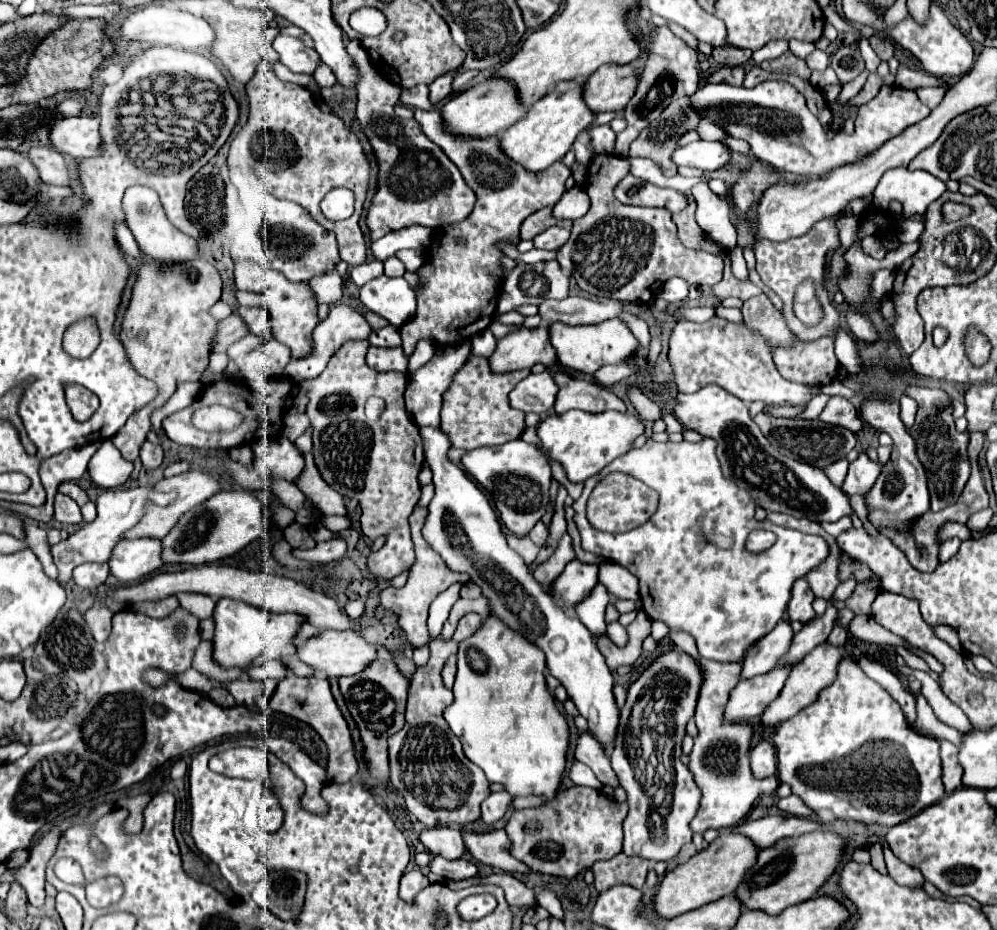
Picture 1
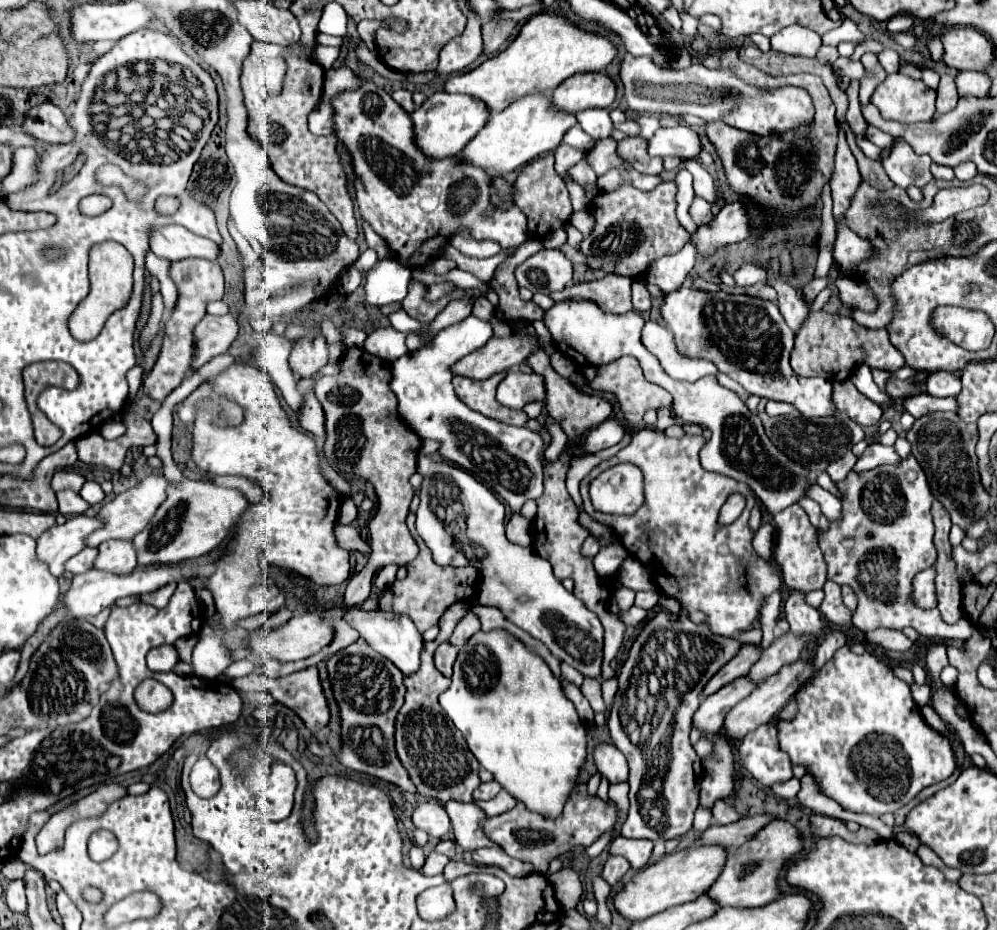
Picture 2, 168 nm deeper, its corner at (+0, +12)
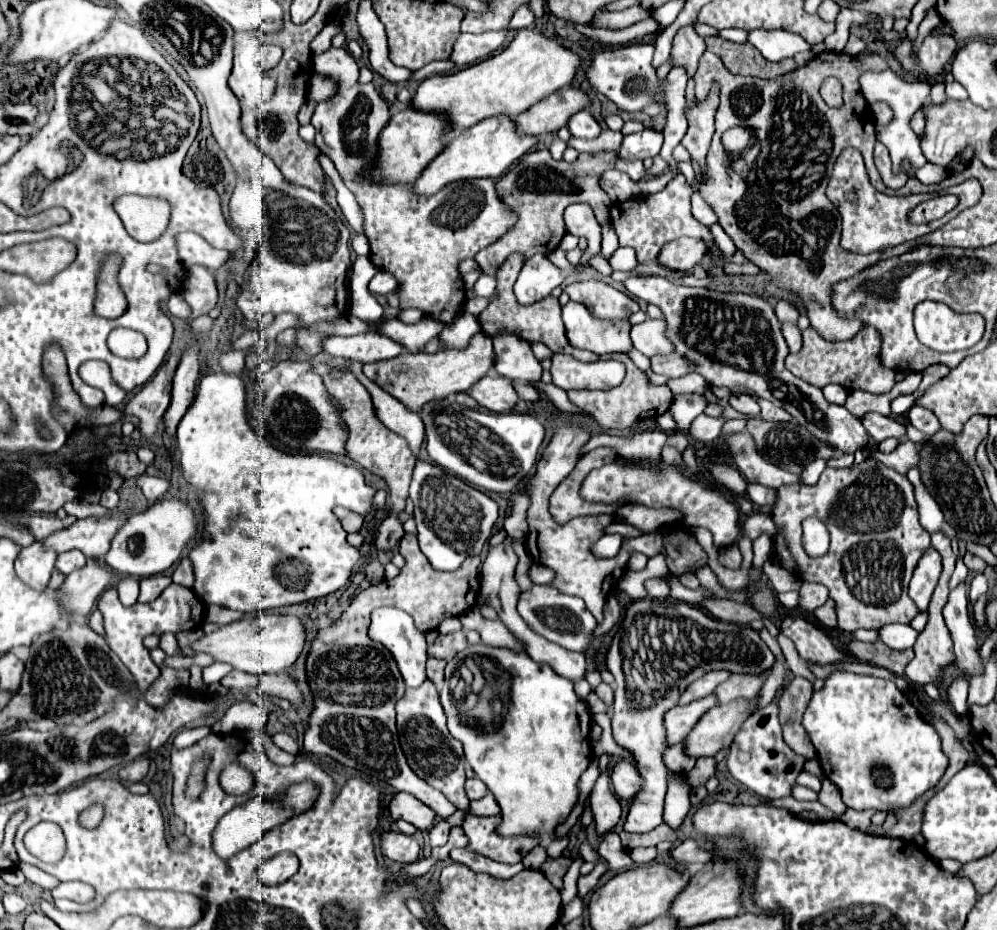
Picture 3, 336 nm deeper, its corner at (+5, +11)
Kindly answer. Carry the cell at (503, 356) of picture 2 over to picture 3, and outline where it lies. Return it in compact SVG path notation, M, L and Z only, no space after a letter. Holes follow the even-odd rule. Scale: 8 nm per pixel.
M479 332L473 336L467 350L453 350L453 352L435 352L435 354L409 354L401 352L391 360L381 360L373 364L363 364L363 374L377 382L385 392L399 398L405 406L419 412L421 404L433 398L445 398L449 394L457 394L469 390L477 384L491 368L495 366L495 350L491 348L491 338Z

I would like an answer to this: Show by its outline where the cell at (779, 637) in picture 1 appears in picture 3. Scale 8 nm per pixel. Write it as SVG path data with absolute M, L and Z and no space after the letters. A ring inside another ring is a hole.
M715 670L715 672L705 674L701 680L695 680L695 682L683 692L679 704L689 704L689 702L693 702L693 700L699 700L699 698L705 698L705 696L713 694L713 690L715 690L721 682L725 682L729 676L731 676L729 670Z

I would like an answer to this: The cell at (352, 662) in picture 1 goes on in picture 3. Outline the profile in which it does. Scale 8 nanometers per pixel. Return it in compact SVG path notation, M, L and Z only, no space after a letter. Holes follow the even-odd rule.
M257 614L239 622L227 624L213 634L205 634L193 644L195 652L209 652L217 662L233 664L241 672L249 674L277 674L293 666L305 648L305 624L301 618L287 614Z

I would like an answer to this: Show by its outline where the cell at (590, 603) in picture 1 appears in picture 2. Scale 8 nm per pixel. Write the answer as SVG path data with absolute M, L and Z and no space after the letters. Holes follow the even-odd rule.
M614 539L614 543L610 545L602 545L598 555L594 557L594 567L596 573L602 577L610 577L618 571L618 567L622 565L622 559L626 559L626 549L622 549L622 543L618 543L618 539Z

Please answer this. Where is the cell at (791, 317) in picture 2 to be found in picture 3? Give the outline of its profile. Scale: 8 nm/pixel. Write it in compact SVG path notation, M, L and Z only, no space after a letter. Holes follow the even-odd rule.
M783 322L783 336L785 336L785 342L789 346L789 352L797 352L801 348L801 330L797 324Z

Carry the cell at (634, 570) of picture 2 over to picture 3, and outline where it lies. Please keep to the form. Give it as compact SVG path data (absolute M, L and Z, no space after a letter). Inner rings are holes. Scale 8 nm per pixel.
M653 578L653 580L645 580L645 590L649 598L667 598L669 594L669 586L665 578Z

